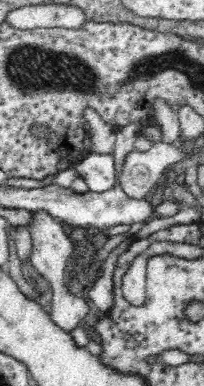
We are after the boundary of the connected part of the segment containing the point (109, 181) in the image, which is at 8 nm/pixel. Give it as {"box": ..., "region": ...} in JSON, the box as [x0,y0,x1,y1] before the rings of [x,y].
{"box":[73,150,117,192],"region":[[[92,150],[73,167],[85,179],[89,190],[107,192],[117,188],[117,168],[115,168],[115,153],[97,154]]]}

